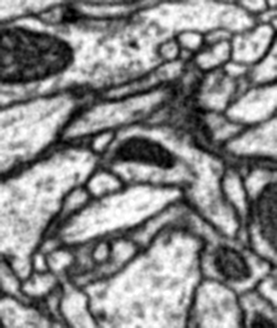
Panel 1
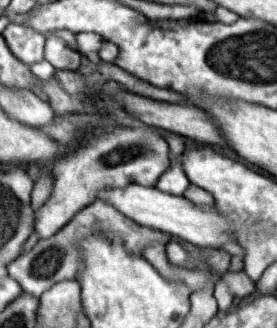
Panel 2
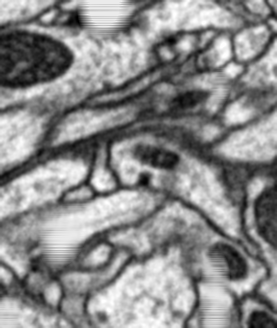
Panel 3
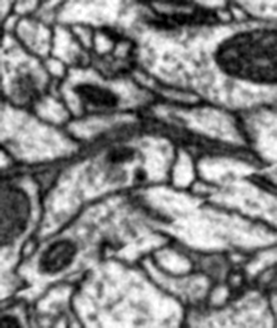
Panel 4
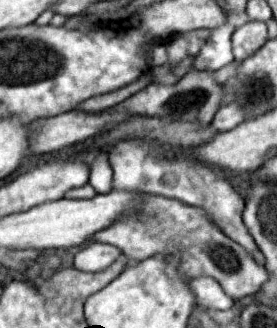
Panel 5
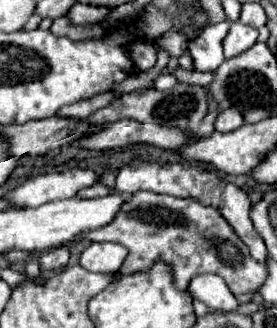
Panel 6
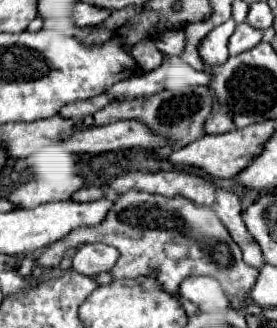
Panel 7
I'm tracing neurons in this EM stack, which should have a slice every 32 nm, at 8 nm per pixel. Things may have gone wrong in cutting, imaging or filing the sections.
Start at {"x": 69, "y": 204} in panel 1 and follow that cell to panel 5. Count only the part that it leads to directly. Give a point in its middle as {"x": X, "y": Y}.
{"x": 86, "y": 192}

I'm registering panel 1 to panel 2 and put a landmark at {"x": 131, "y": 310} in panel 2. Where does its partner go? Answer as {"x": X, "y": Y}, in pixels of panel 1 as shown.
{"x": 145, "y": 310}

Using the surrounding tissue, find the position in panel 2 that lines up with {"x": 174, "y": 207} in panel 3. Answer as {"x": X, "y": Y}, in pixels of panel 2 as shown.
{"x": 102, "y": 207}

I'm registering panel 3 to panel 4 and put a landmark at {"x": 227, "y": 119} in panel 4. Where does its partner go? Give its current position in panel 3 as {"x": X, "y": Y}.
{"x": 57, "y": 123}

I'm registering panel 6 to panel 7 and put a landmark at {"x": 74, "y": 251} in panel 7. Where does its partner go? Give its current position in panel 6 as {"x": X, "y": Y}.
{"x": 81, "y": 250}

